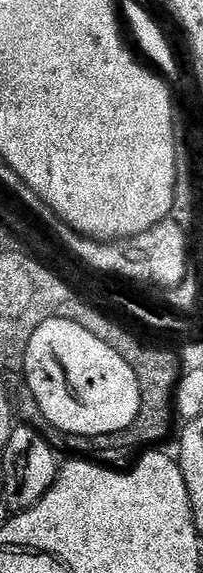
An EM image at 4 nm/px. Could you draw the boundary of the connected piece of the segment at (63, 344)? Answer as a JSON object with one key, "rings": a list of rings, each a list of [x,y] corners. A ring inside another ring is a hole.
{"rings":[[[70,316],[45,320],[33,332],[29,344],[21,354],[21,374],[27,377],[26,389],[37,396],[39,410],[45,412],[45,420],[63,434],[76,434],[82,438],[104,438],[135,425],[141,408],[139,378],[133,372],[130,362],[116,352],[115,347],[101,340],[82,326],[79,320]]]}

